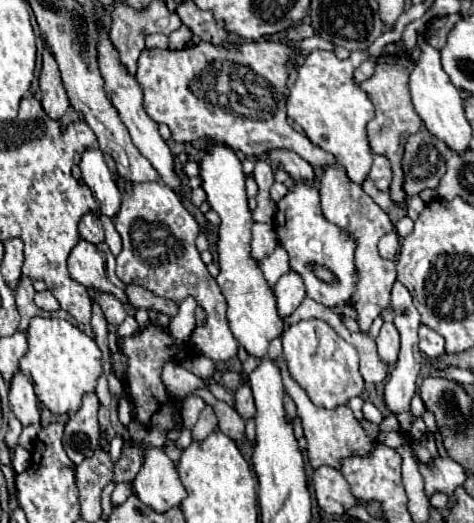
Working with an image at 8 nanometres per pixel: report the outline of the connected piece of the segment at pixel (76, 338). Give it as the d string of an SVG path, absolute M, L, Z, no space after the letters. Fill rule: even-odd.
M32 318L26 332L28 352L20 360L20 370L30 376L38 400L52 414L70 414L82 406L82 396L96 390L98 378L104 372L102 352L96 342L80 328L66 320Z

